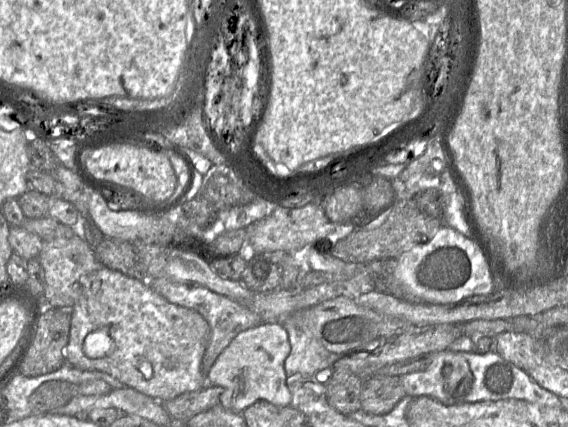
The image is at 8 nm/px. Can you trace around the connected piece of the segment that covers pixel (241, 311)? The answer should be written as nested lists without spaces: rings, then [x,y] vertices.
[[[141,279],[163,296],[170,303],[188,308],[199,313],[210,326],[209,342],[202,360],[202,371],[205,376],[214,365],[221,352],[242,331],[256,327],[262,322],[259,315],[250,311],[238,302],[215,293],[210,289],[197,284],[183,284],[168,279]]]

